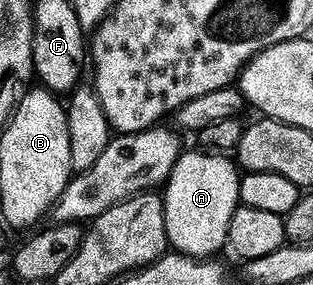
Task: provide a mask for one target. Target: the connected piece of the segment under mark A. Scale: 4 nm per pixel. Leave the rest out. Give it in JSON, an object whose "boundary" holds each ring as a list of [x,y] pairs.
{"boundary":[[[183,150],[164,184],[166,238],[175,252],[195,257],[214,257],[221,247],[227,246],[228,221],[232,221],[232,213],[240,206],[240,171],[235,160],[225,154],[193,150]]]}

